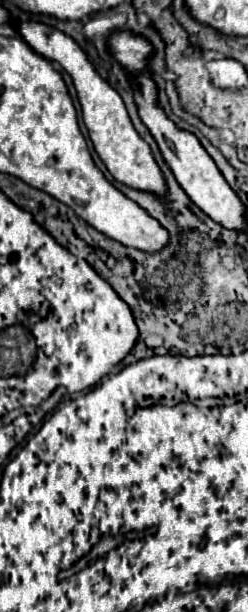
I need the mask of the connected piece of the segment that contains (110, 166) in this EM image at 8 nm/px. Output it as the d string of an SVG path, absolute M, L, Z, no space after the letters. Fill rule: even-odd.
M21 22L17 26L17 32L37 54L45 56L47 60L57 62L63 70L67 70L71 74L75 88L77 88L79 102L81 102L83 122L87 126L89 138L95 146L95 152L105 162L107 170L111 172L111 176L129 188L151 192L157 198L165 200L167 182L165 182L163 172L151 154L151 148L141 140L141 136L133 128L121 96L95 72L93 64L87 60L87 56L77 46L77 42L73 38L69 38L67 34L63 34L55 28L49 28L45 24L39 24L39 22Z

